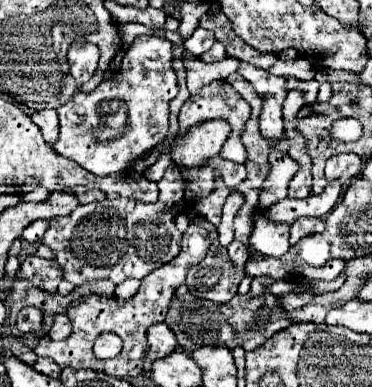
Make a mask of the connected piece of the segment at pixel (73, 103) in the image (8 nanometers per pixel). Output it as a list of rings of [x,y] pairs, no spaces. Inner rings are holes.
[[[138,36],[124,56],[124,64],[112,76],[112,80],[102,80],[102,84],[90,94],[76,92],[68,104],[58,108],[60,136],[52,144],[52,150],[64,158],[78,162],[84,170],[90,170],[96,176],[124,172],[134,158],[148,154],[168,134],[168,102],[178,94],[178,82],[172,68],[172,44],[162,36]],[[110,118],[126,118],[126,126],[114,126],[110,124],[114,122]]]

